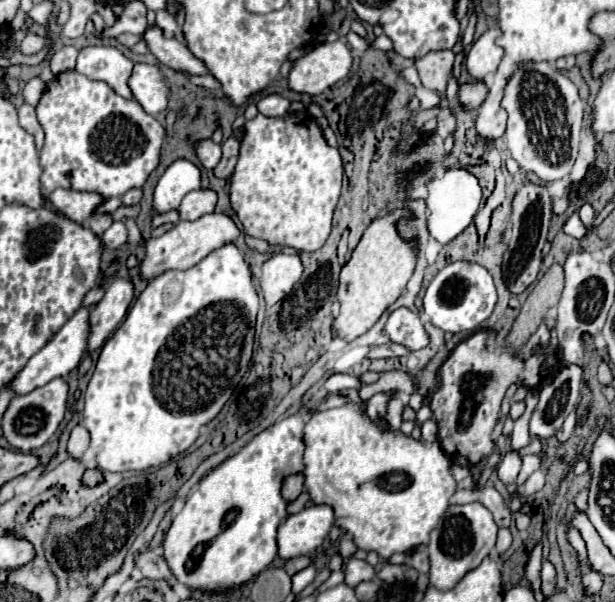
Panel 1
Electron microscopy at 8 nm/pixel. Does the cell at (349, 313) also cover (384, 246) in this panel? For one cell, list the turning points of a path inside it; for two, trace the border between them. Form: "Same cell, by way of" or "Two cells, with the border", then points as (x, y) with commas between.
Same cell, by way of (372, 281)

